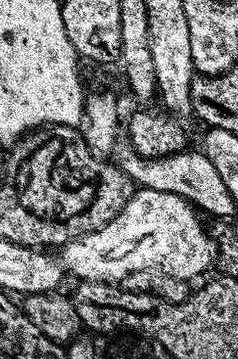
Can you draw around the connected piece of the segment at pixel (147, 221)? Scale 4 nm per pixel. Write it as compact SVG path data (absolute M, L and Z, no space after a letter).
M137 188L126 207L106 227L63 246L63 268L80 281L120 283L134 271L161 269L166 275L191 282L192 277L214 265L212 241L200 220L201 214L186 198L166 191Z

